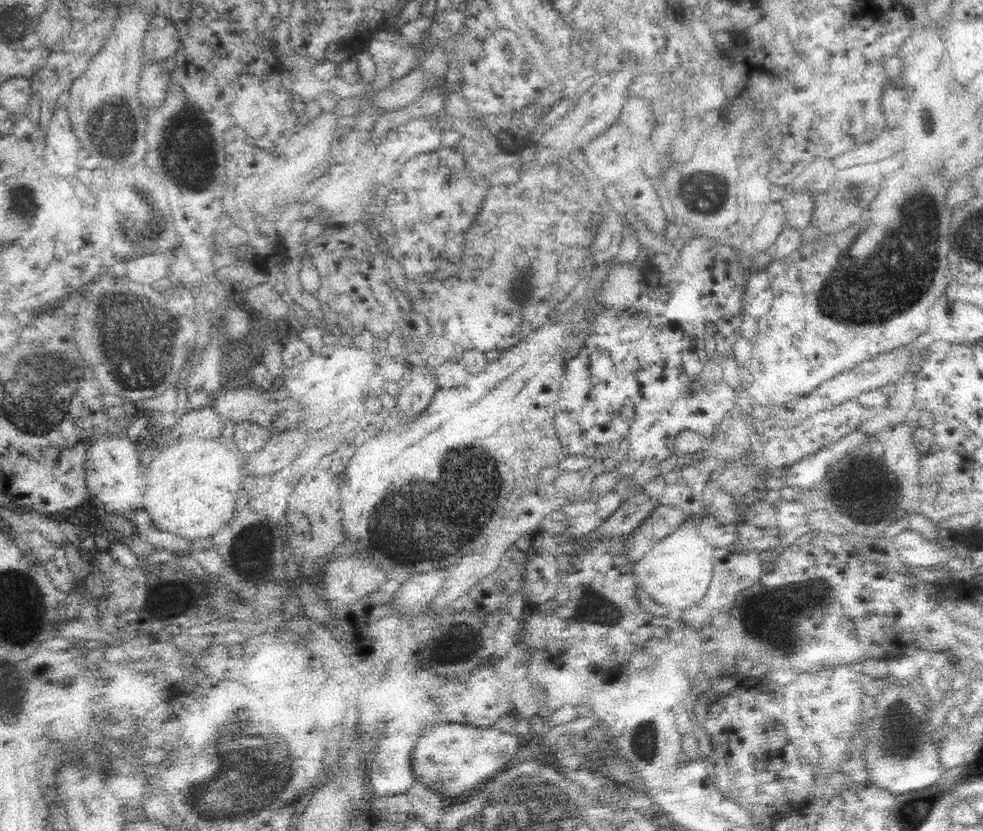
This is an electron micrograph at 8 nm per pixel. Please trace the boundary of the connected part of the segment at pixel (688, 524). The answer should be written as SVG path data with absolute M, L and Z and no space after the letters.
M697 519L682 520L668 534L656 540L653 547L639 558L633 568L636 584L654 601L664 606L670 615L682 614L706 594L715 569L714 553L715 548L708 544L704 535L700 533L699 521Z

